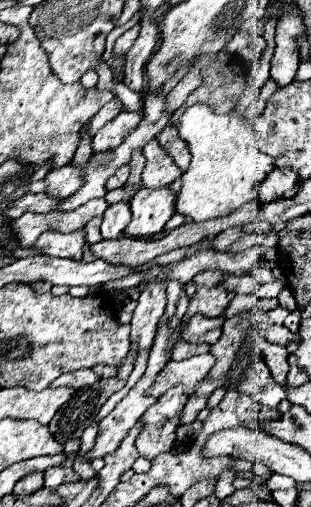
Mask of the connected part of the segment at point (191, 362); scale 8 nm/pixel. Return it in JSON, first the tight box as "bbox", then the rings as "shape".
{"bbox":[149,354,215,398],"shape":[[[211,354],[193,356],[181,362],[169,360],[169,364],[165,364],[165,368],[157,374],[153,386],[149,388],[149,396],[159,398],[163,392],[167,392],[173,386],[183,386],[185,394],[189,396],[197,386],[197,382],[201,382],[207,376],[213,364],[215,364],[215,358]]]}

